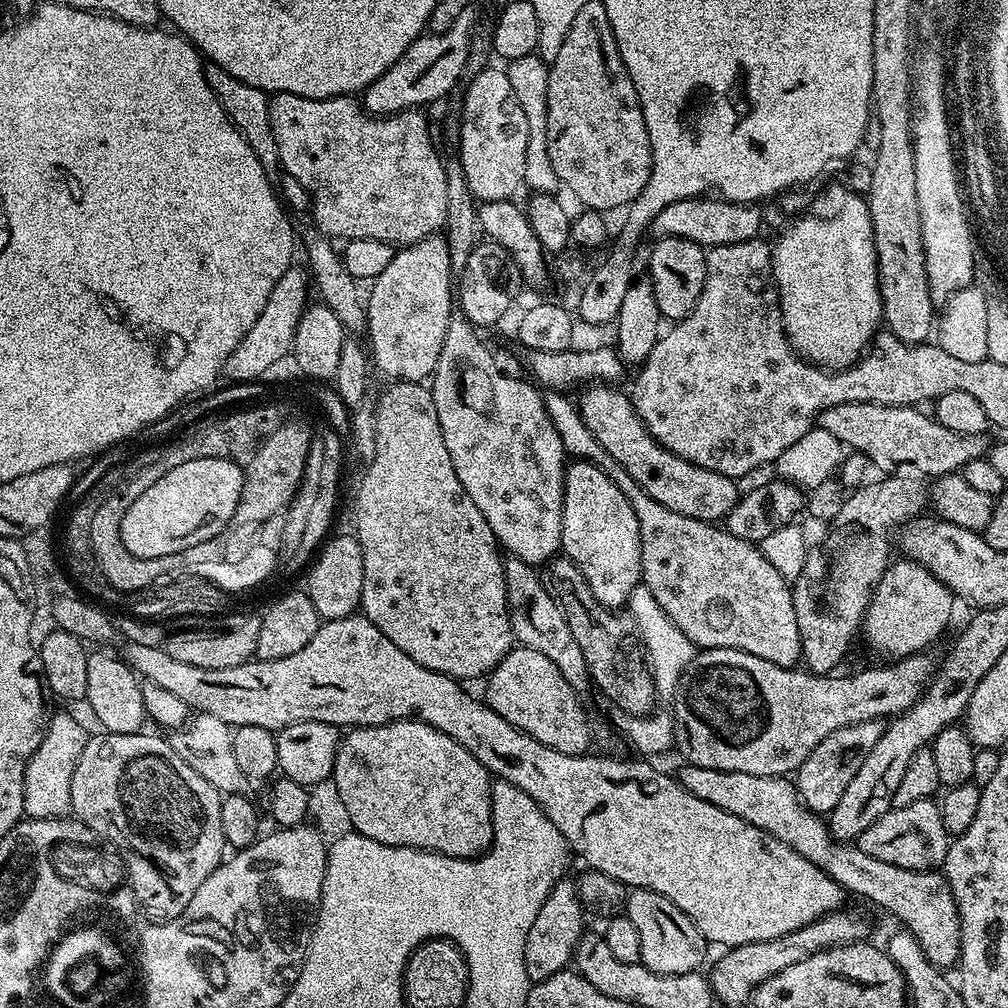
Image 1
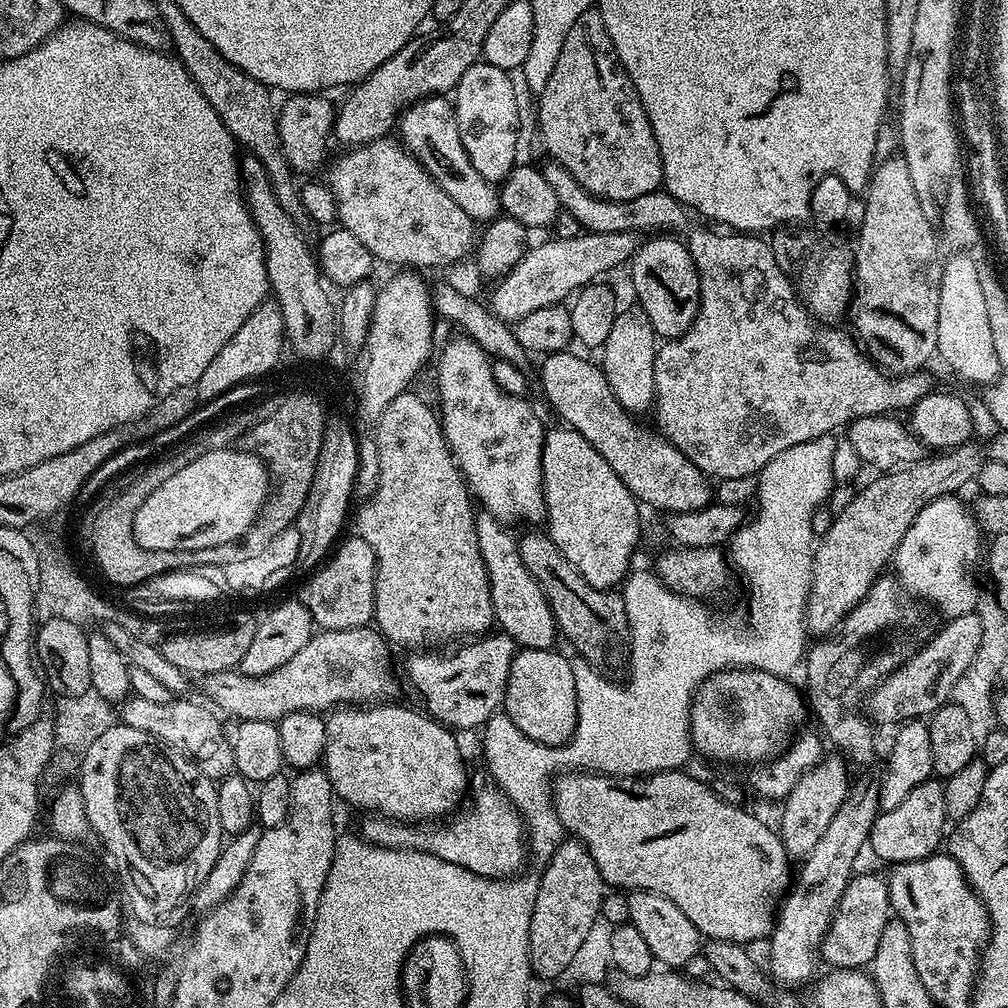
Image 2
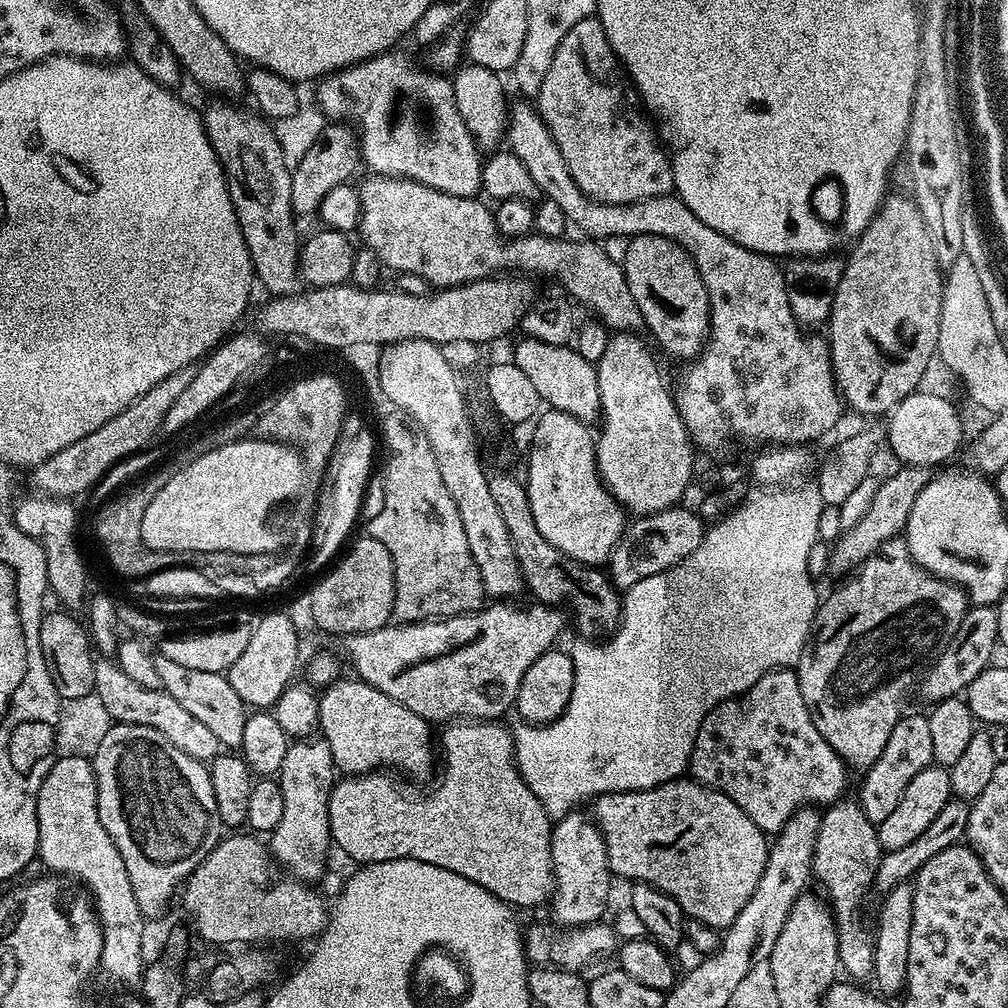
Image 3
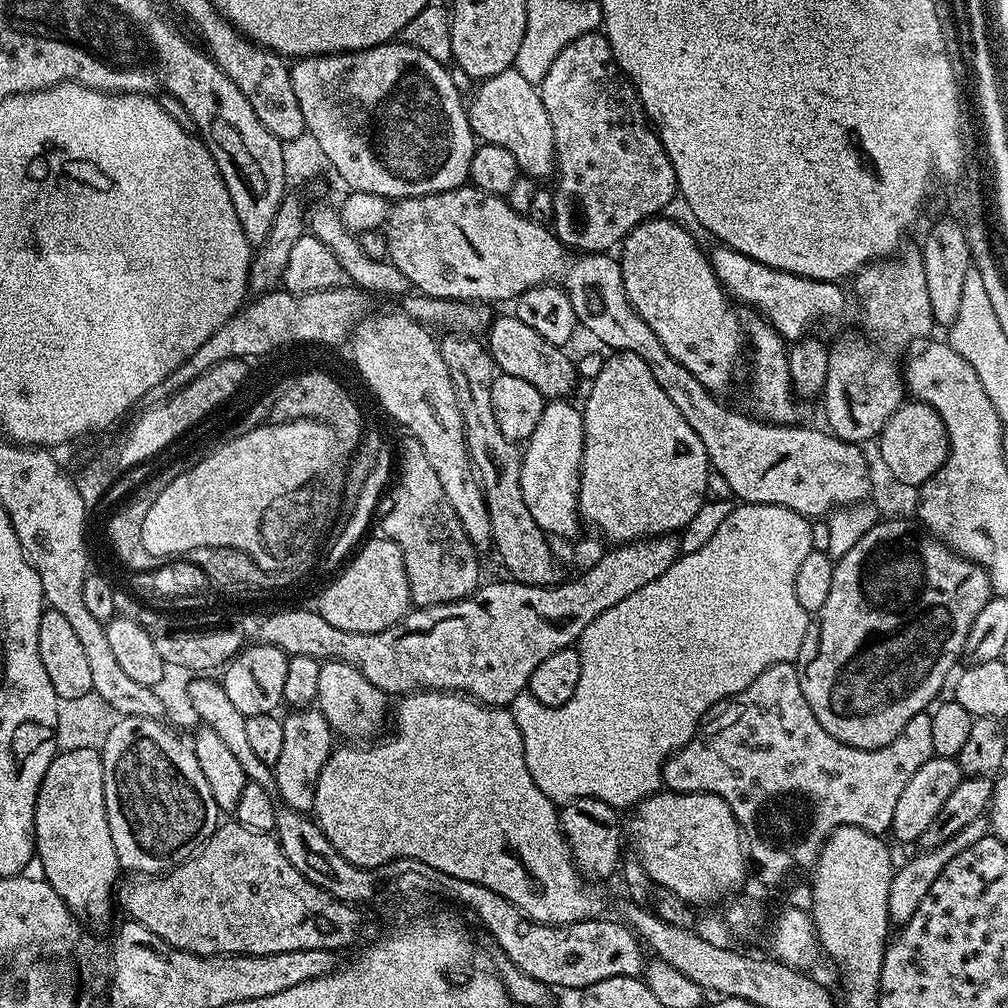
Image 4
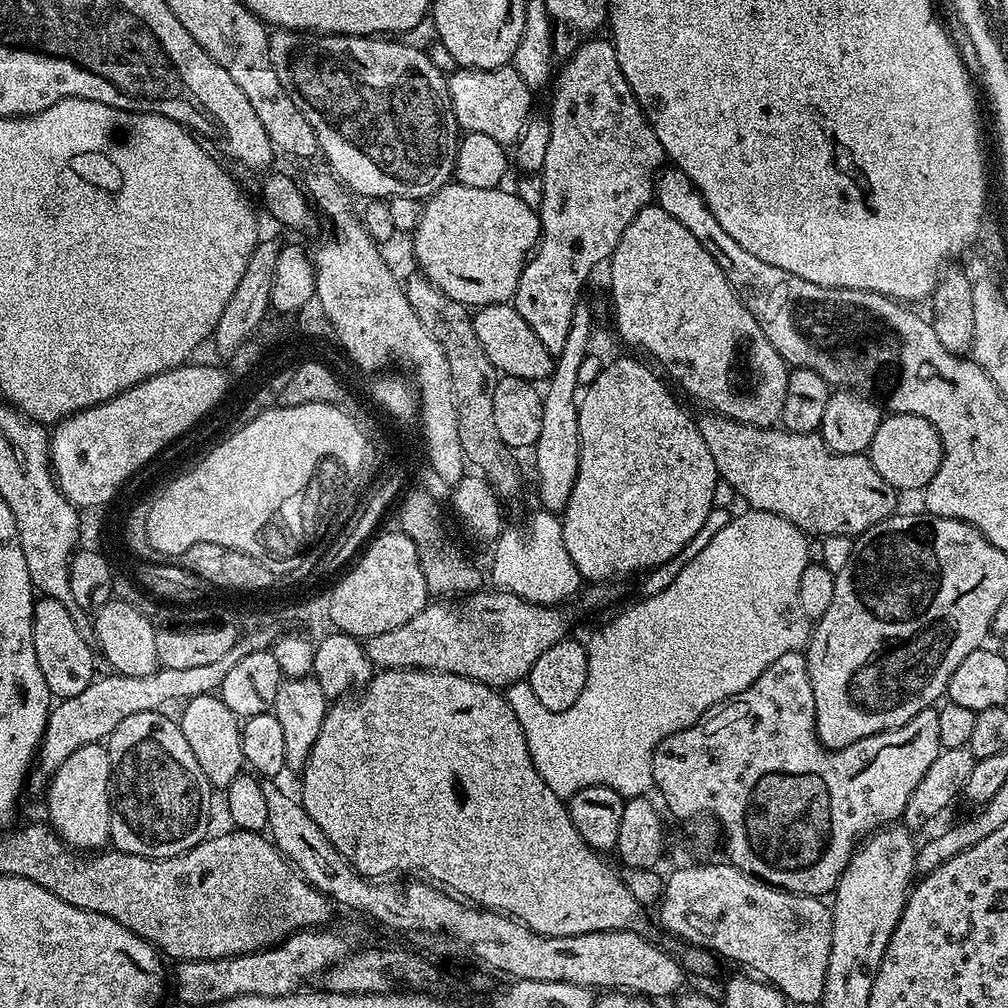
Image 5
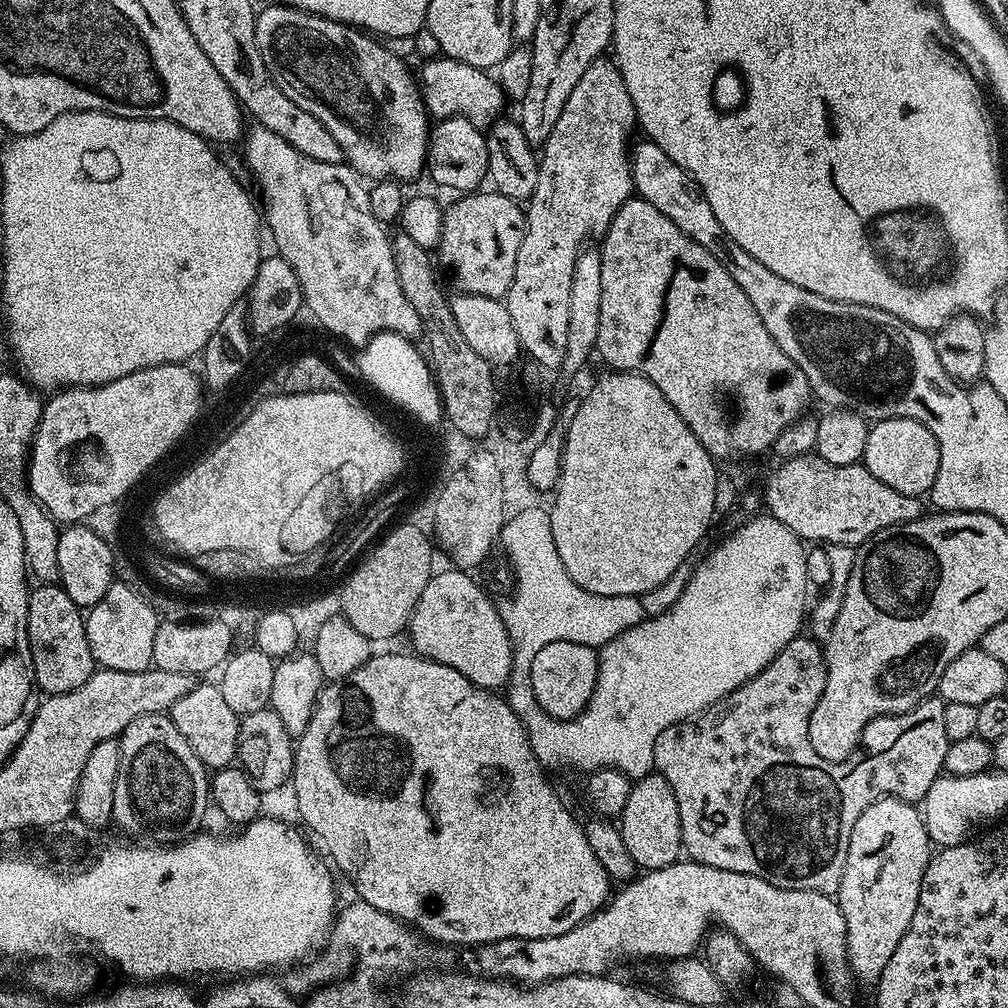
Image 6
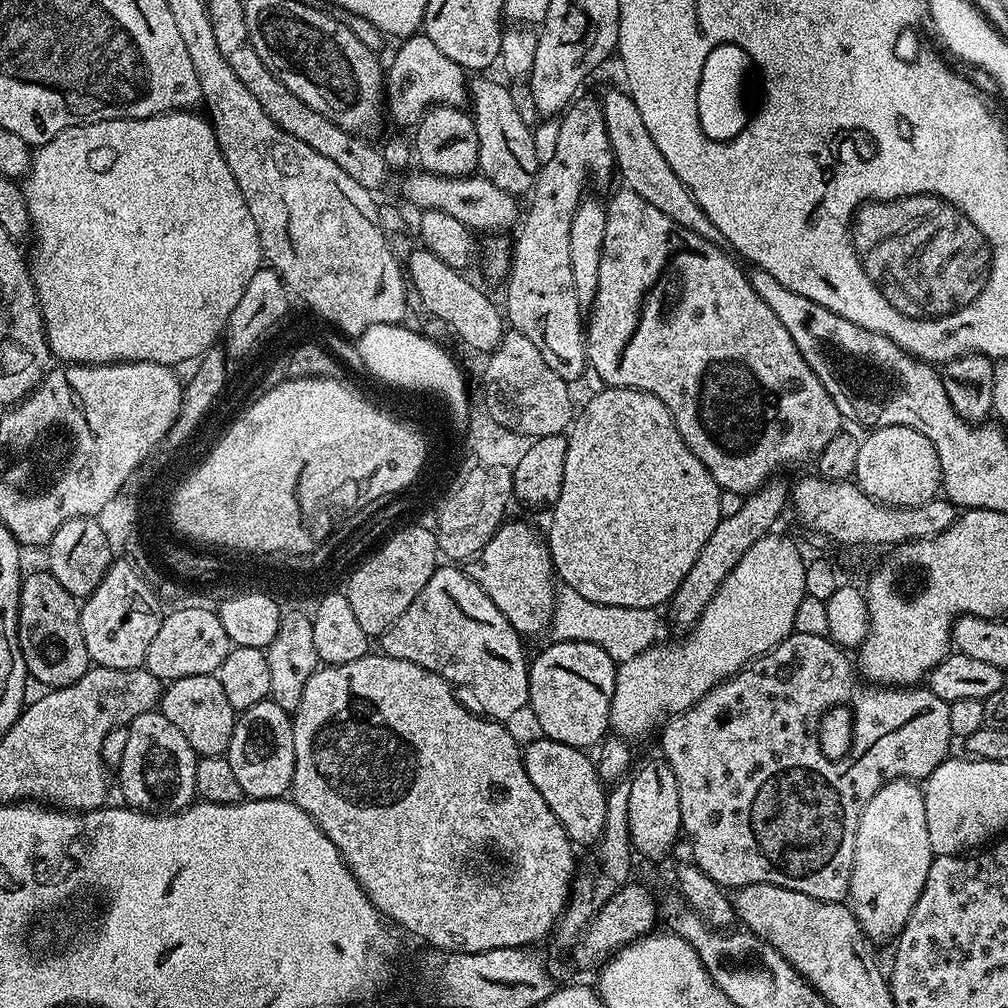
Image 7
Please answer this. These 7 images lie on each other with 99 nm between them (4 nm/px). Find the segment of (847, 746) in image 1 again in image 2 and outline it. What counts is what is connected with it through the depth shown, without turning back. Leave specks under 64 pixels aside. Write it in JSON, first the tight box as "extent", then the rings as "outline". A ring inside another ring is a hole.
{"extent":[778,755,849,858],"outline":[[[825,755],[815,768],[799,776],[796,779],[796,785],[792,787],[790,794],[782,802],[781,808],[784,809],[780,812],[778,831],[789,857],[803,858],[811,854],[818,843],[818,838],[822,838],[822,833],[826,831],[826,826],[830,826],[834,814],[838,814],[838,806],[842,806],[842,802],[848,797],[849,765],[843,755],[832,755],[836,756]]]}

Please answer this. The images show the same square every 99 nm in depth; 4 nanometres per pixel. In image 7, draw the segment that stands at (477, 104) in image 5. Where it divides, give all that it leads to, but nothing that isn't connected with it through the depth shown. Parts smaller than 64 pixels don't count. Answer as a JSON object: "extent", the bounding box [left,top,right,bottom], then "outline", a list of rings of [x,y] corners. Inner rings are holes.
{"extent":[384,34,470,126],"outline":[[[413,34],[401,39],[399,44],[400,49],[386,64],[384,72],[384,102],[389,121],[415,126],[429,108],[459,108],[469,99],[470,80],[466,69],[458,66],[458,62],[450,62],[450,58],[446,58],[428,36]]]}

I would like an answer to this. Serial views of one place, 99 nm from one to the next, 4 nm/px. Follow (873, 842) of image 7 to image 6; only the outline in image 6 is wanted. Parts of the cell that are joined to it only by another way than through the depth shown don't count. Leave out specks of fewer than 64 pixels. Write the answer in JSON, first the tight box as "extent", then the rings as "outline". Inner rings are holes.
{"extent":[835,796,933,985],"outline":[[[884,796],[875,800],[873,804],[866,806],[866,810],[862,810],[862,818],[854,822],[854,830],[850,830],[848,839],[846,866],[842,870],[840,888],[836,891],[835,899],[842,910],[842,918],[846,918],[848,965],[852,967],[853,977],[861,985],[875,985],[882,970],[886,970],[886,962],[890,962],[898,942],[902,942],[902,934],[906,934],[910,918],[914,918],[924,871],[933,852],[921,809],[916,804],[907,804],[897,796]]]}

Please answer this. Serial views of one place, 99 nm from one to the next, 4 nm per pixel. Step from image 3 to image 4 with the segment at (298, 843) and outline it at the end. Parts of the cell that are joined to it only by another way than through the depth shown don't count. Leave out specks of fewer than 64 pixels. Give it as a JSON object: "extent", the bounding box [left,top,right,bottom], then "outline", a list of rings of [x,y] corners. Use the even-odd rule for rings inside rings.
{"extent":[274,706,334,814],"outline":[[[315,706],[292,710],[283,717],[282,726],[282,755],[274,765],[276,774],[276,792],[287,807],[295,812],[305,814],[312,812],[314,806],[314,790],[318,782],[318,774],[322,766],[326,766],[328,755],[334,747],[334,729],[328,725],[320,709]]]}

